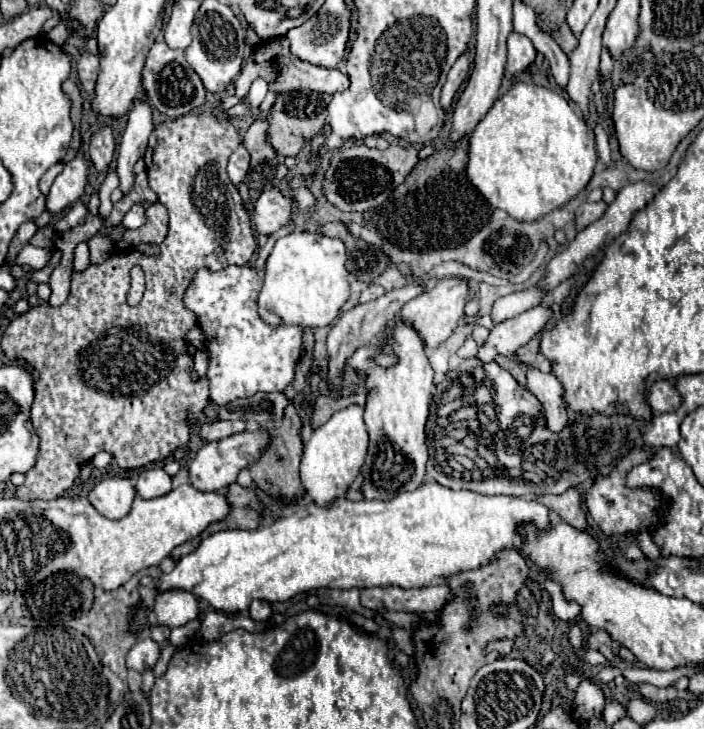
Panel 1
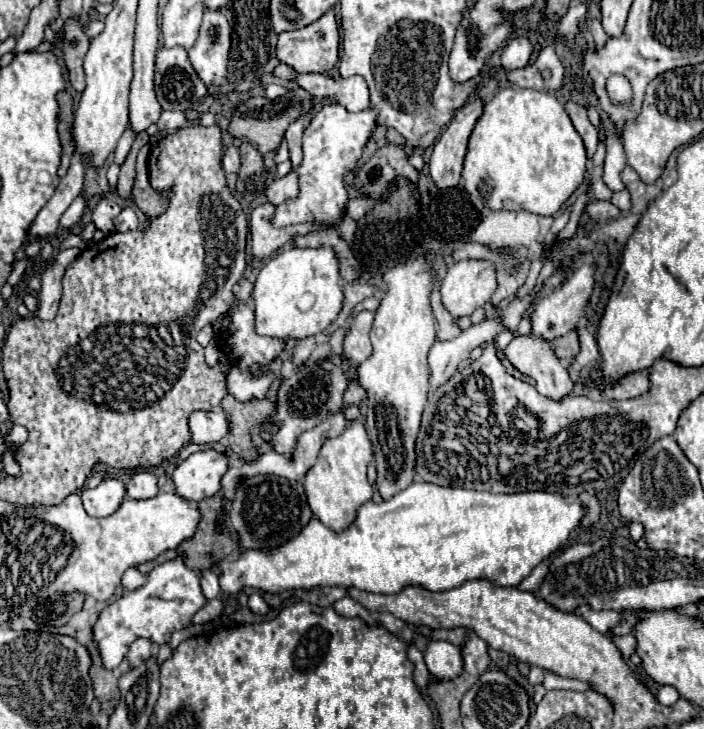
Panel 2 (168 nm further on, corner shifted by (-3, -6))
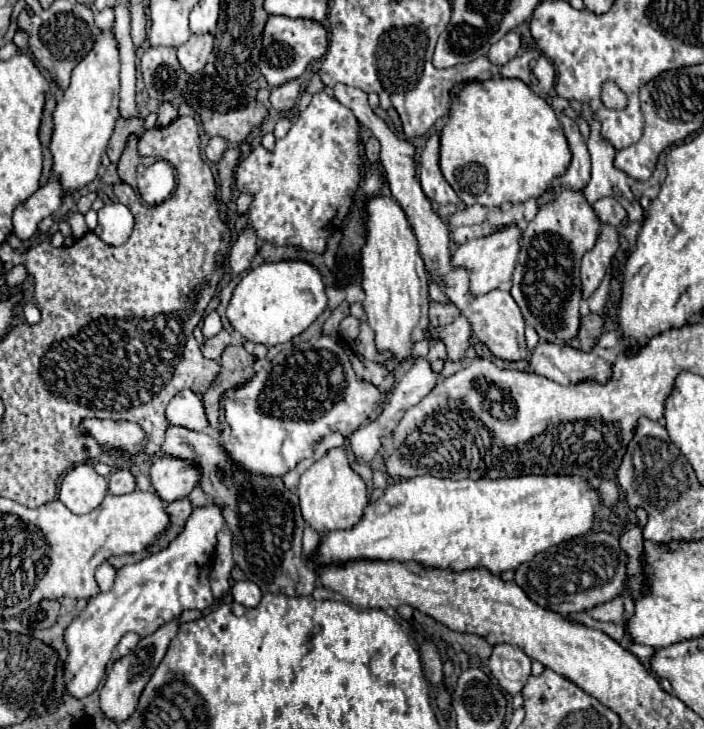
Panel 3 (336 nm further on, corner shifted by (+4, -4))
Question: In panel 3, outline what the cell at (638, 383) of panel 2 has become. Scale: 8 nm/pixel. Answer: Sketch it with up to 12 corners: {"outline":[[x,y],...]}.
{"outline":[[537,344],[531,372],[555,382],[609,378],[609,362],[571,346]]}

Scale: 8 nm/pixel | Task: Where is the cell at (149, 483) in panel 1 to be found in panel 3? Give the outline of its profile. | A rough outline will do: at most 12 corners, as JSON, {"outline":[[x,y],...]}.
{"outline":[[129,470],[111,474],[107,486],[111,494],[135,490],[135,478]]}

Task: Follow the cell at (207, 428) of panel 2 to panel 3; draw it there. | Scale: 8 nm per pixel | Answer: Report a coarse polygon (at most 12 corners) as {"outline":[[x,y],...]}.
{"outline":[[181,390],[167,406],[167,420],[189,430],[209,422],[201,396]]}

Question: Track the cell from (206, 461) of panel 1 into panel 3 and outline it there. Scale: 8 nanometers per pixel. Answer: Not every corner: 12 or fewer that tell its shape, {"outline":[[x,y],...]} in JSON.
{"outline":[[161,456],[151,464],[155,494],[169,504],[189,496],[197,468]]}

